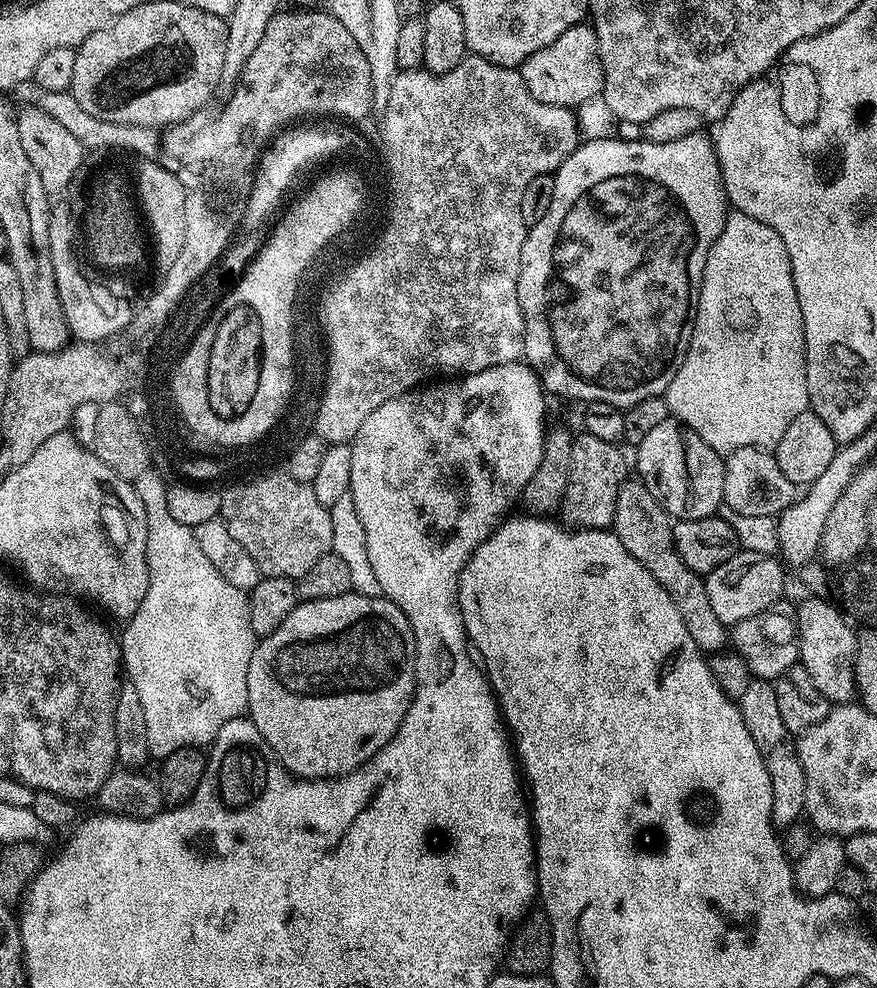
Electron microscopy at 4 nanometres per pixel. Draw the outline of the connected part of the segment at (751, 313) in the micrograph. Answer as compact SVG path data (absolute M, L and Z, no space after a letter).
M733 211L725 219L724 229L720 231L706 258L702 286L698 289L698 299L694 304L694 323L690 329L688 353L684 356L678 374L670 382L666 393L666 403L671 415L679 423L685 424L687 428L698 433L704 439L704 443L721 454L733 452L742 446L754 446L755 448L775 446L782 438L782 434L786 434L786 426L790 426L790 422L794 422L794 418L798 418L798 414L809 411L810 389L804 361L804 310L798 304L790 258L786 254L786 242L782 242L782 238L778 238L778 234L774 234L774 230L770 230L770 226L758 222L758 218L750 218L746 214Z

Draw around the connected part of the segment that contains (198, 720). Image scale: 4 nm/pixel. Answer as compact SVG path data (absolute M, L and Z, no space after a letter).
M156 470L142 473L135 481L136 492L142 498L148 523L148 589L146 598L127 621L124 637L119 637L122 668L127 679L142 698L146 714L148 751L163 758L176 750L193 746L208 746L231 720L241 719L248 707L246 674L250 674L250 658L258 637L250 626L249 597L245 589L236 588L202 554L200 541L193 529L170 518L168 488Z

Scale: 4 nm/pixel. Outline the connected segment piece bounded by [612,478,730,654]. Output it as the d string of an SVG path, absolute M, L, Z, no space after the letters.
M629 478L621 484L616 514L612 520L612 528L618 542L622 542L622 546L626 546L626 550L634 554L640 565L650 570L657 582L665 588L669 601L678 606L686 622L686 630L690 630L690 636L694 638L700 651L705 654L719 653L729 643L729 629L722 622L718 622L718 617L710 606L704 577L690 570L690 566L686 566L686 562L678 554L672 533L673 523L673 517L669 516L667 510L656 501L654 494L646 490L646 486L639 478Z

